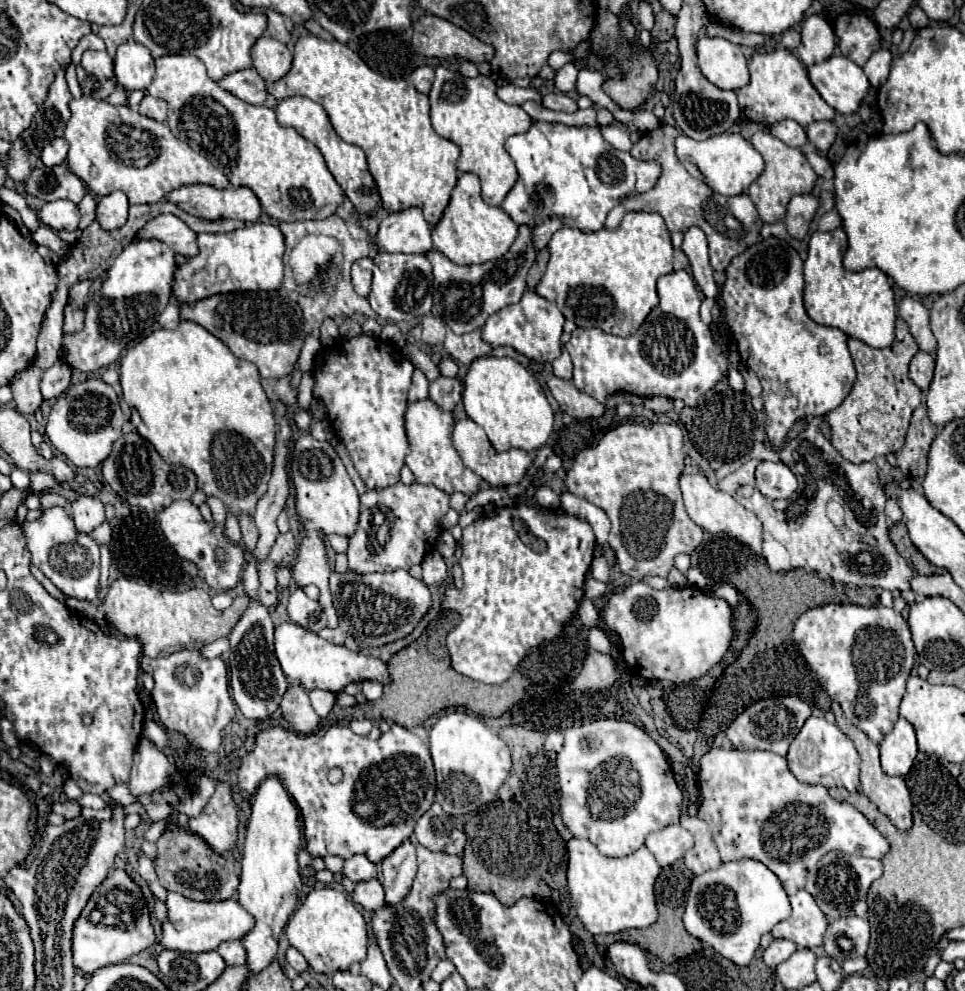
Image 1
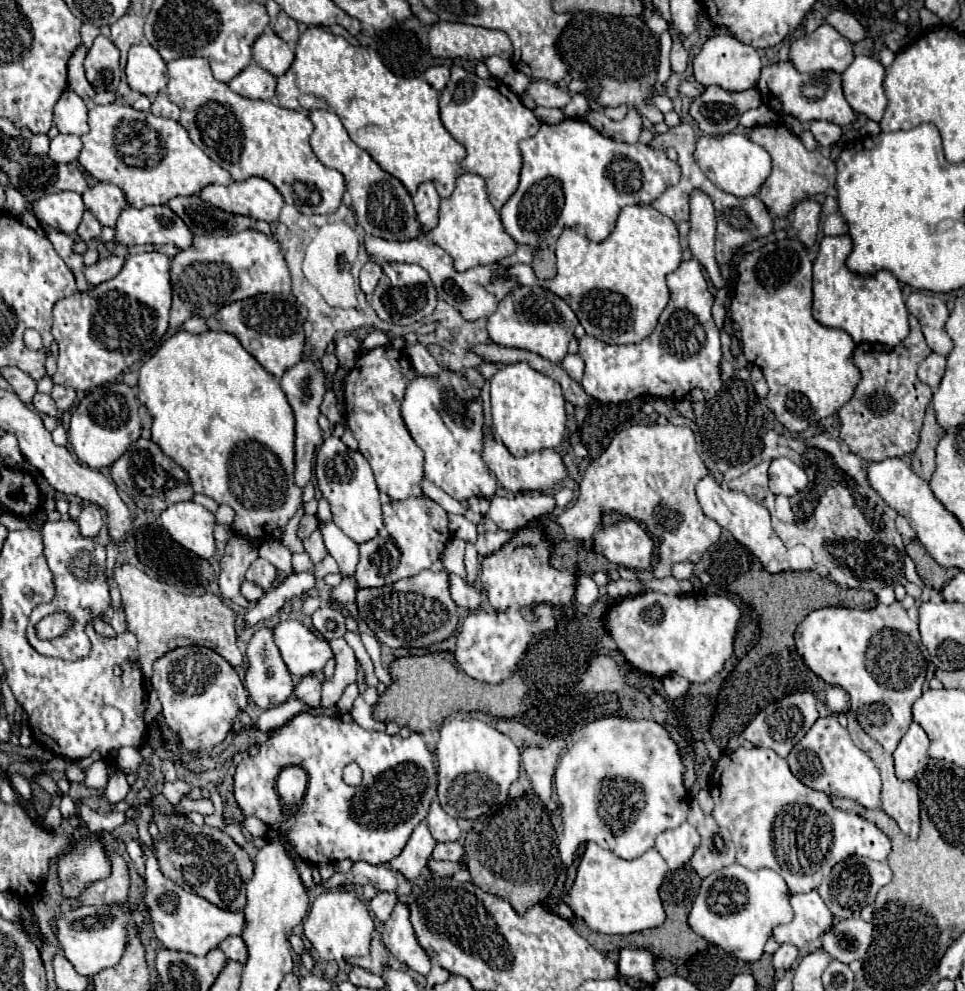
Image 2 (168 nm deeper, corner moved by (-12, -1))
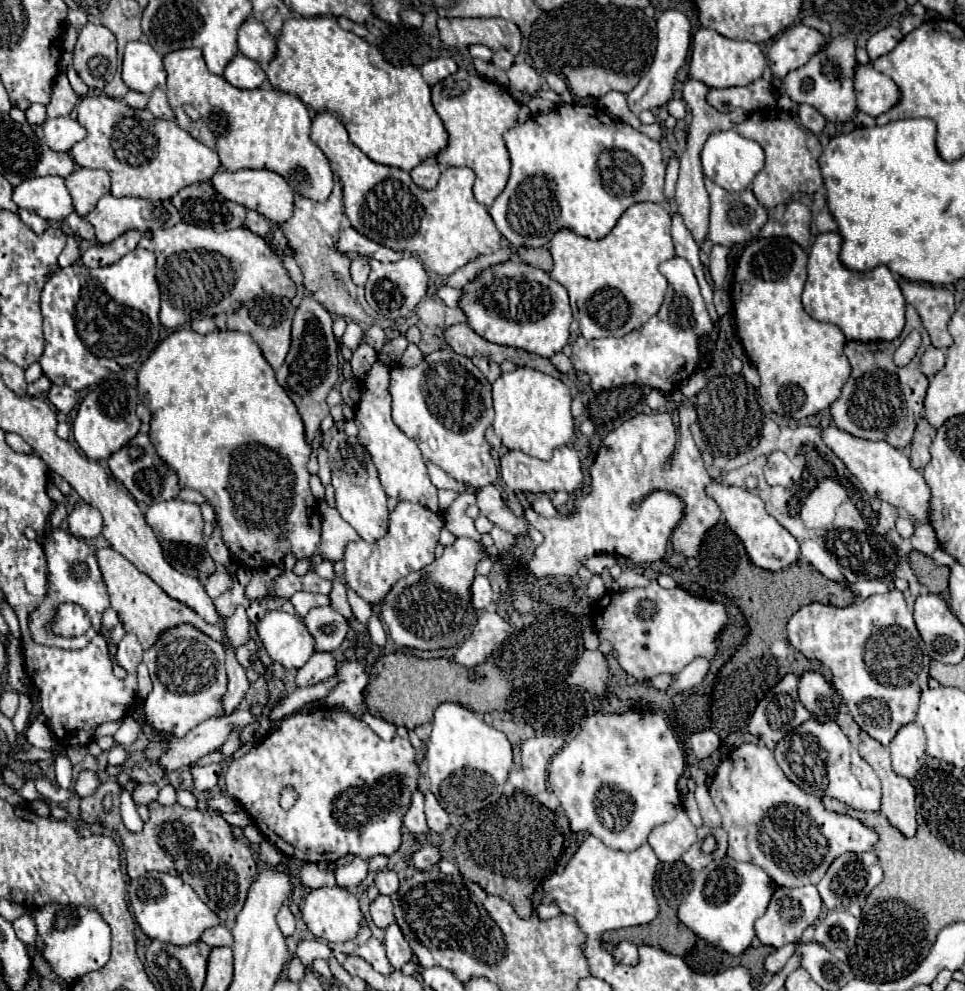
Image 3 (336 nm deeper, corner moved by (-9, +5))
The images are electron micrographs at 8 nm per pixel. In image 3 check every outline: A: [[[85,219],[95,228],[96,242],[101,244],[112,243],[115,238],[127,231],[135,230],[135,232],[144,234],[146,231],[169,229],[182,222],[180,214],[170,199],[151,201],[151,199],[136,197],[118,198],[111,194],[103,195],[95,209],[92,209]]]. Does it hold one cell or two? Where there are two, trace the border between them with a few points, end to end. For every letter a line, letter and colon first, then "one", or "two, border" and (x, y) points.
A: one

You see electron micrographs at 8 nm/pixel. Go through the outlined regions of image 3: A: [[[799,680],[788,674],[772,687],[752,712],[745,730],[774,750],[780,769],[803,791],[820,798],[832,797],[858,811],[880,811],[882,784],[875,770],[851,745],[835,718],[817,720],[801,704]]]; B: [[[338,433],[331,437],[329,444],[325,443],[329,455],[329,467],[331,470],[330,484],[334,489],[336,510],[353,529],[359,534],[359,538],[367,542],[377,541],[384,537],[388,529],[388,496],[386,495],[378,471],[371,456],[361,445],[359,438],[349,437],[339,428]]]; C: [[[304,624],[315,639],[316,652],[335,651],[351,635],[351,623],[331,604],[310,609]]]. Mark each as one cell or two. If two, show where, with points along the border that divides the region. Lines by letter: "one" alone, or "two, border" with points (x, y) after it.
A: two, border (812, 716), (797, 728), (792, 729), (774, 747), (774, 750)
B: one
C: one

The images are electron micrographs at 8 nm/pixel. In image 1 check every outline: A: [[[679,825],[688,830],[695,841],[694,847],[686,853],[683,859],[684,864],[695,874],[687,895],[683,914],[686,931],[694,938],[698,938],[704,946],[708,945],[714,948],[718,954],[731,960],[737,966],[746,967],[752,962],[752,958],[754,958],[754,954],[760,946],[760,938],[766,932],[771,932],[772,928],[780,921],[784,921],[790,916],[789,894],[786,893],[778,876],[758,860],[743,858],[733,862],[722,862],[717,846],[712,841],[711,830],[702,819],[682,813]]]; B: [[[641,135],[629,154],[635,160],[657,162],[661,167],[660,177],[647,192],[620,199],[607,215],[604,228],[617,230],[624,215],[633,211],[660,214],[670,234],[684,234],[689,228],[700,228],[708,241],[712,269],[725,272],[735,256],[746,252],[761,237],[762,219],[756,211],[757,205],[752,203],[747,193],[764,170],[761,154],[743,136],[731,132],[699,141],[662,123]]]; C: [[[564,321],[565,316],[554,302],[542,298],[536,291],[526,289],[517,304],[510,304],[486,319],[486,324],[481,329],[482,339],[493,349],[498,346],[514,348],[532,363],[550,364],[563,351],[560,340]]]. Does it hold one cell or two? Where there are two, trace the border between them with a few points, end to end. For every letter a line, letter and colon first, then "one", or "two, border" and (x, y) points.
A: two, border (723, 862), (713, 869), (708, 869), (701, 874), (695, 875)
B: two, border (680, 132), (674, 141), (675, 155), (691, 175), (701, 179), (722, 195), (746, 193)
C: one

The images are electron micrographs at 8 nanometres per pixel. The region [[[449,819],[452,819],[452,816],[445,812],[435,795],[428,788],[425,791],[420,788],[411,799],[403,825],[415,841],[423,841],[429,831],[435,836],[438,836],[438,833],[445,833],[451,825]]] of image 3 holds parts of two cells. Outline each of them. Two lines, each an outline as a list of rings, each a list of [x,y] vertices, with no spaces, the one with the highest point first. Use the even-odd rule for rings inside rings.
[[[420,788],[415,791],[411,799],[411,805],[403,819],[403,825],[415,841],[423,841],[429,833],[430,829],[424,812],[423,789]]]
[[[427,788],[423,791],[424,794],[424,812],[427,818],[427,823],[431,832],[438,836],[438,833],[445,833],[449,829],[449,819],[452,819],[450,814],[445,812],[441,807],[435,795]]]

